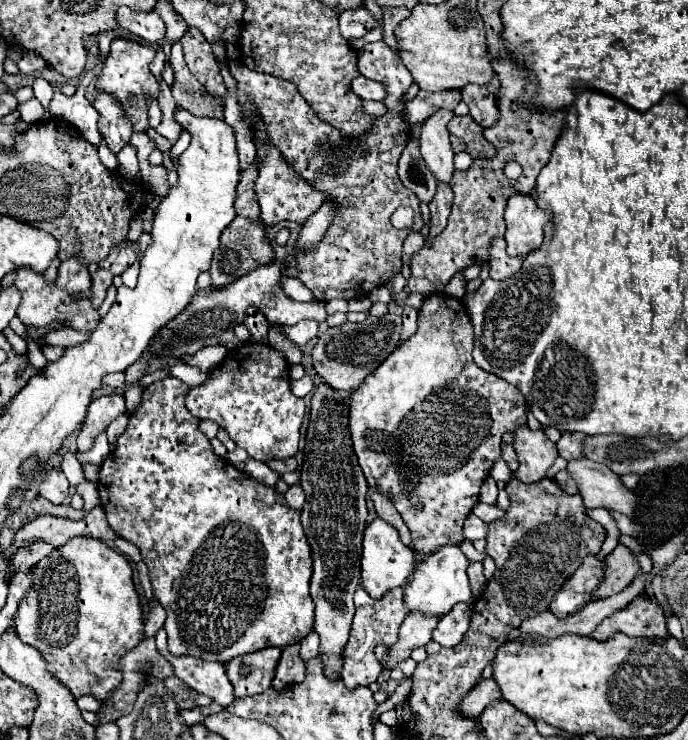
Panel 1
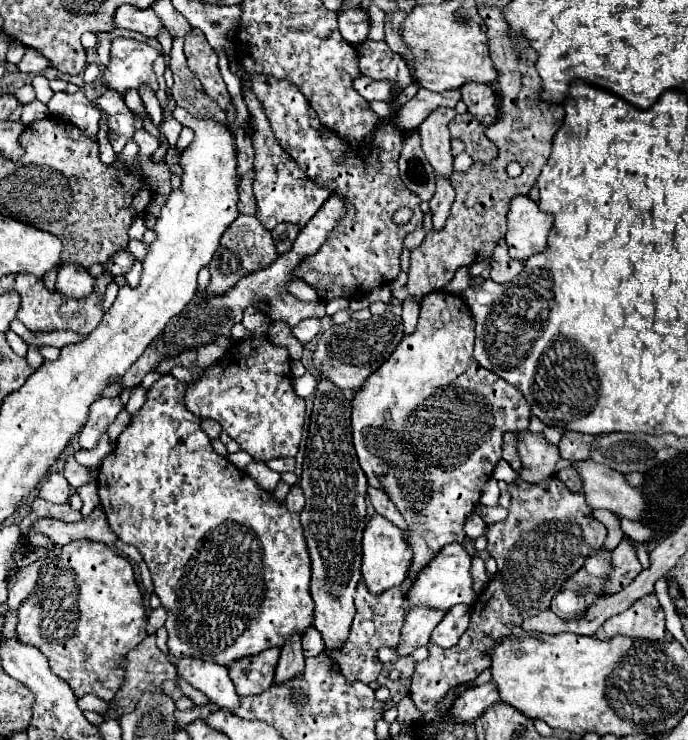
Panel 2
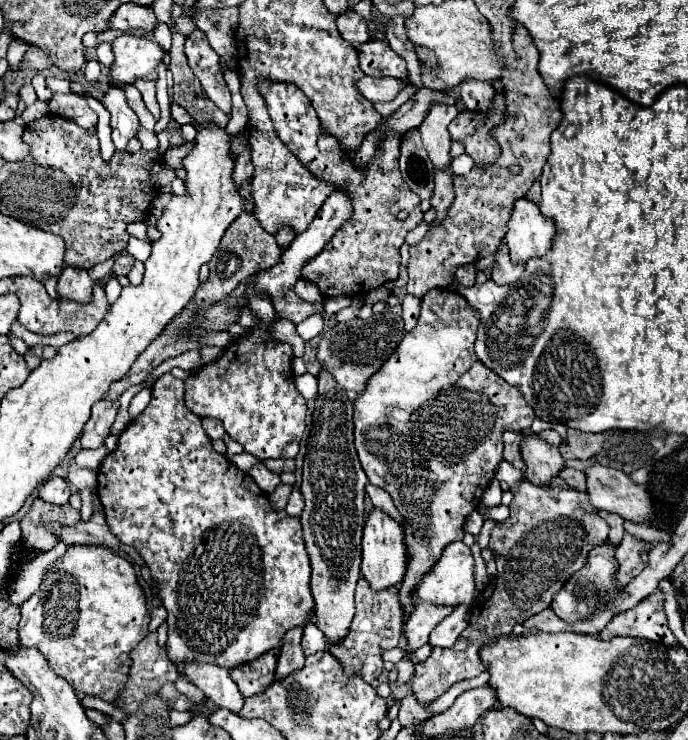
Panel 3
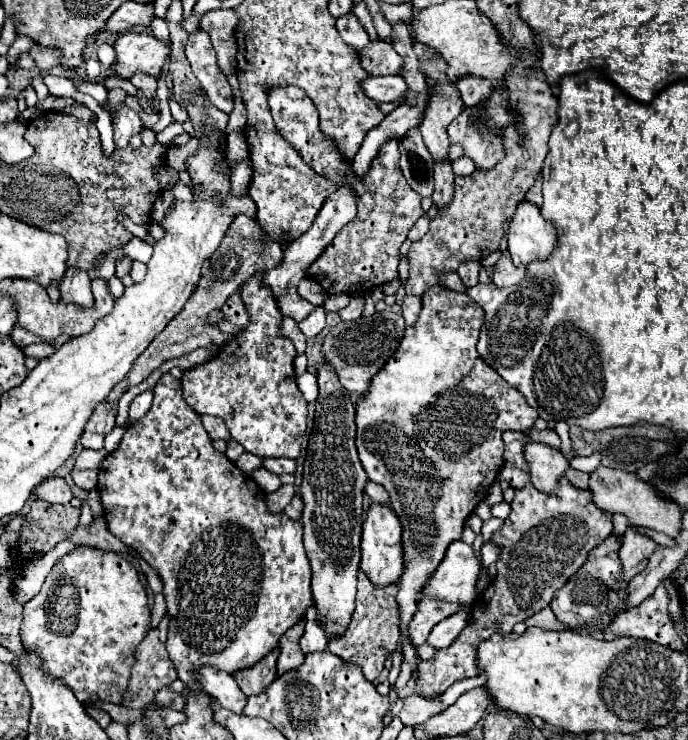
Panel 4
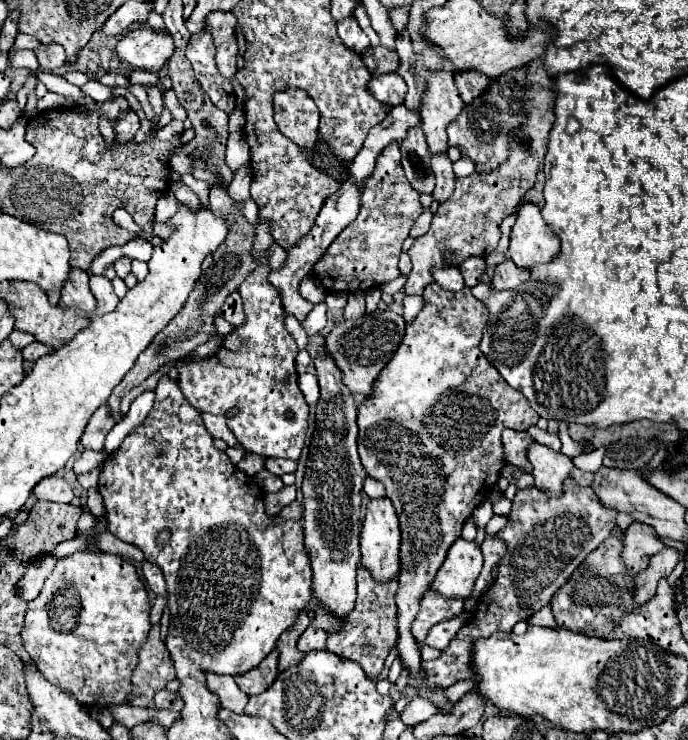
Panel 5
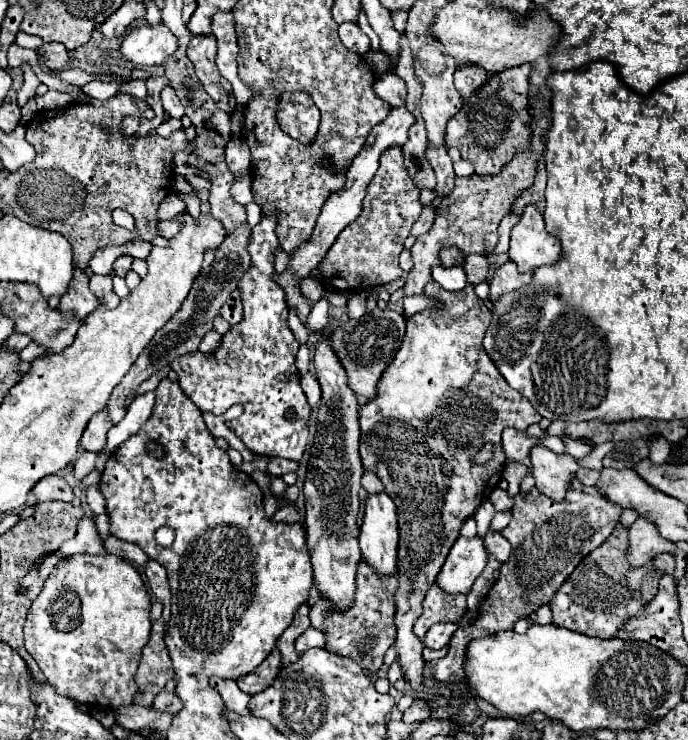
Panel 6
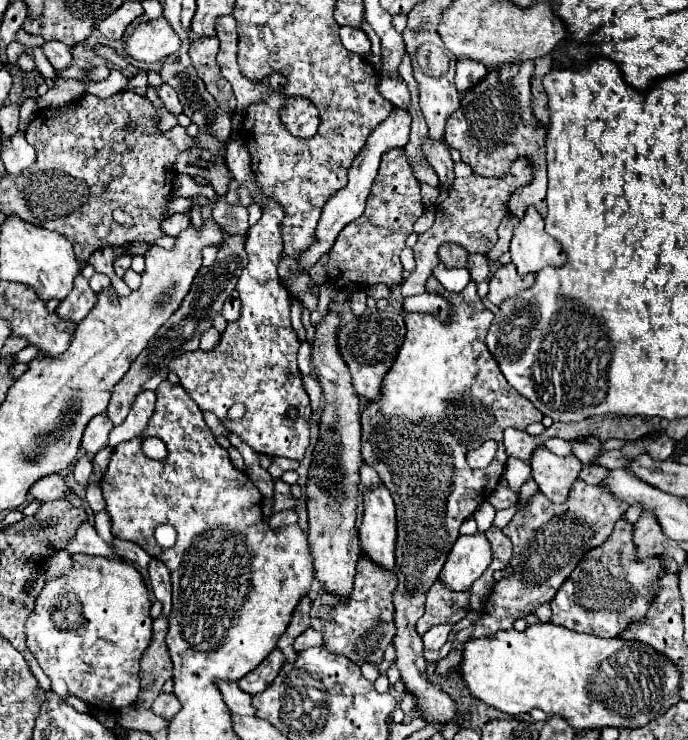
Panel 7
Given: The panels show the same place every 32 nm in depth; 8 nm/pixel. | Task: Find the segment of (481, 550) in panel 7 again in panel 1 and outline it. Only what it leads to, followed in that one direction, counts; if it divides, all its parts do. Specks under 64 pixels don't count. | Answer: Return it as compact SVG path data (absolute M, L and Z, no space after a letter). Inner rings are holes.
M442 546L428 554L416 568L412 580L404 586L404 604L410 612L420 612L422 616L444 616L458 602L470 602L470 582L466 576L468 560L458 546Z

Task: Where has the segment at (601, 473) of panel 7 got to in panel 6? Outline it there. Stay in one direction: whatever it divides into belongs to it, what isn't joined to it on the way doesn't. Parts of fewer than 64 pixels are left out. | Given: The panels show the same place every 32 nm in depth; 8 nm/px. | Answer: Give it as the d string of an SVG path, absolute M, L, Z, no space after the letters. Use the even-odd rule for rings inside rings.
M580 468L576 472L576 480L580 480L584 486L594 486L596 480L598 480L598 476L600 476L600 472L596 472L596 470L584 470L584 468Z

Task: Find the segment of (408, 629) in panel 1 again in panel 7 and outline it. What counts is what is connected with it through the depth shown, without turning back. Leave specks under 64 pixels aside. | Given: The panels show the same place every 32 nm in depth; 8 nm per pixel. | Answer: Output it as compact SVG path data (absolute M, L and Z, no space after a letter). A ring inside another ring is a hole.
M434 582L426 594L424 608L424 616L416 624L420 636L424 636L434 624L456 624L468 616L468 592L452 592L444 588L442 582Z

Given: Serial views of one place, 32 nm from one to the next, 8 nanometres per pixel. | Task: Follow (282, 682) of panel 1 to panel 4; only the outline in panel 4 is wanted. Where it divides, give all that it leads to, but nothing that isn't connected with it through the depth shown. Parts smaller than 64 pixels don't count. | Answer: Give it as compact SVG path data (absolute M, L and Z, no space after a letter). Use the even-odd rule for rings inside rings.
M304 620L292 626L282 638L280 638L280 658L278 658L278 676L284 672L290 672L292 668L298 668L304 662L304 654L298 646L300 636L304 632Z

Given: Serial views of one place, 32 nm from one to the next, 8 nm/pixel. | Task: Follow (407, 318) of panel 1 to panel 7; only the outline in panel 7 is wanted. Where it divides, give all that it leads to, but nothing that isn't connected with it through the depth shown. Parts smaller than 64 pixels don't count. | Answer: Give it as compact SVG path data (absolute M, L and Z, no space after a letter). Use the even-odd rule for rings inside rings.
M418 294L418 296L410 296L404 298L404 310L408 312L430 312L430 314L440 314L442 318L450 314L450 306L442 296L436 294Z

